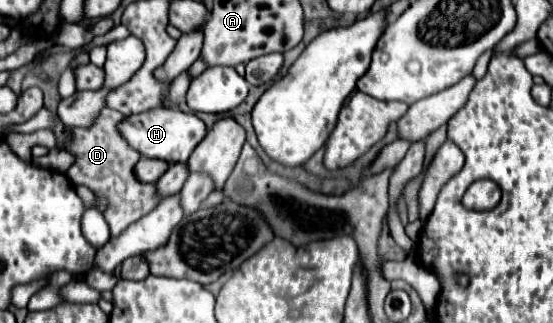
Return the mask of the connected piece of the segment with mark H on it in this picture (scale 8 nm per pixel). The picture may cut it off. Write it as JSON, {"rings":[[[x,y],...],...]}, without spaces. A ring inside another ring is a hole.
{"rings":[[[149,109],[145,113],[139,115],[131,115],[127,117],[121,125],[119,125],[121,135],[127,139],[127,143],[137,149],[143,157],[153,157],[153,159],[163,159],[169,165],[173,163],[187,163],[189,155],[193,153],[193,149],[203,141],[203,137],[207,135],[207,127],[205,123],[193,115],[193,113],[183,113],[179,109]]]}

